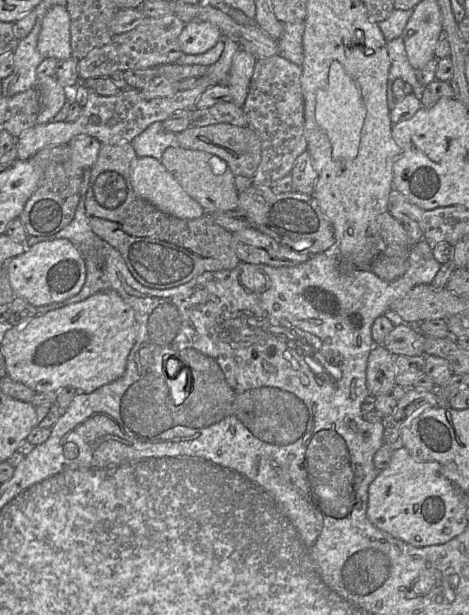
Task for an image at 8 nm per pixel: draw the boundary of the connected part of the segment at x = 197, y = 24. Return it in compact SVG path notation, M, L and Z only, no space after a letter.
M192 21L183 28L179 44L184 54L202 54L213 48L222 36L222 31L209 22Z

